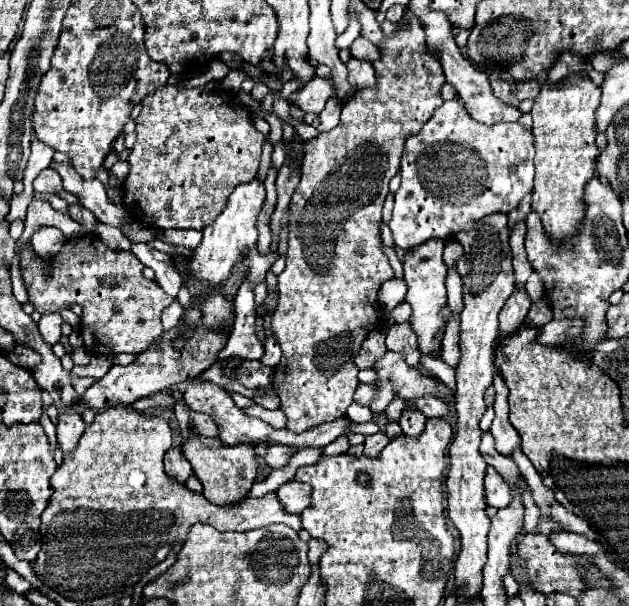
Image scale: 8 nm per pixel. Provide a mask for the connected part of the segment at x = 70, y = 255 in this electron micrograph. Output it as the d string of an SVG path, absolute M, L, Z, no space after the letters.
M96 233L68 239L62 251L50 261L50 279L44 279L42 259L34 259L28 245L22 249L20 267L36 311L46 313L50 307L82 305L82 325L93 329L94 346L88 350L91 354L142 353L164 331L160 313L172 303L172 297L166 295L156 281L144 279L144 265L132 255L132 251L112 251L104 247Z

